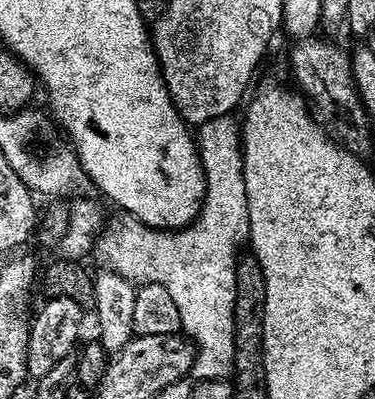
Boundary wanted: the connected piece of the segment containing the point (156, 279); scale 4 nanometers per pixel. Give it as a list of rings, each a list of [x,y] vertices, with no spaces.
[[[224,115],[200,124],[195,131],[197,153],[201,161],[201,171],[205,174],[205,200],[201,211],[193,222],[176,231],[163,231],[159,227],[148,227],[140,223],[133,215],[117,213],[113,220],[101,228],[92,248],[97,254],[100,266],[107,271],[119,273],[119,277],[128,279],[134,285],[154,283],[163,285],[171,293],[171,301],[179,309],[181,331],[191,340],[195,348],[192,374],[198,380],[228,380],[233,374],[235,361],[235,325],[233,324],[233,306],[237,288],[237,260],[242,254],[241,242],[249,238],[249,214],[247,213],[247,191],[243,185],[243,167],[241,161],[241,133],[238,120]]]

